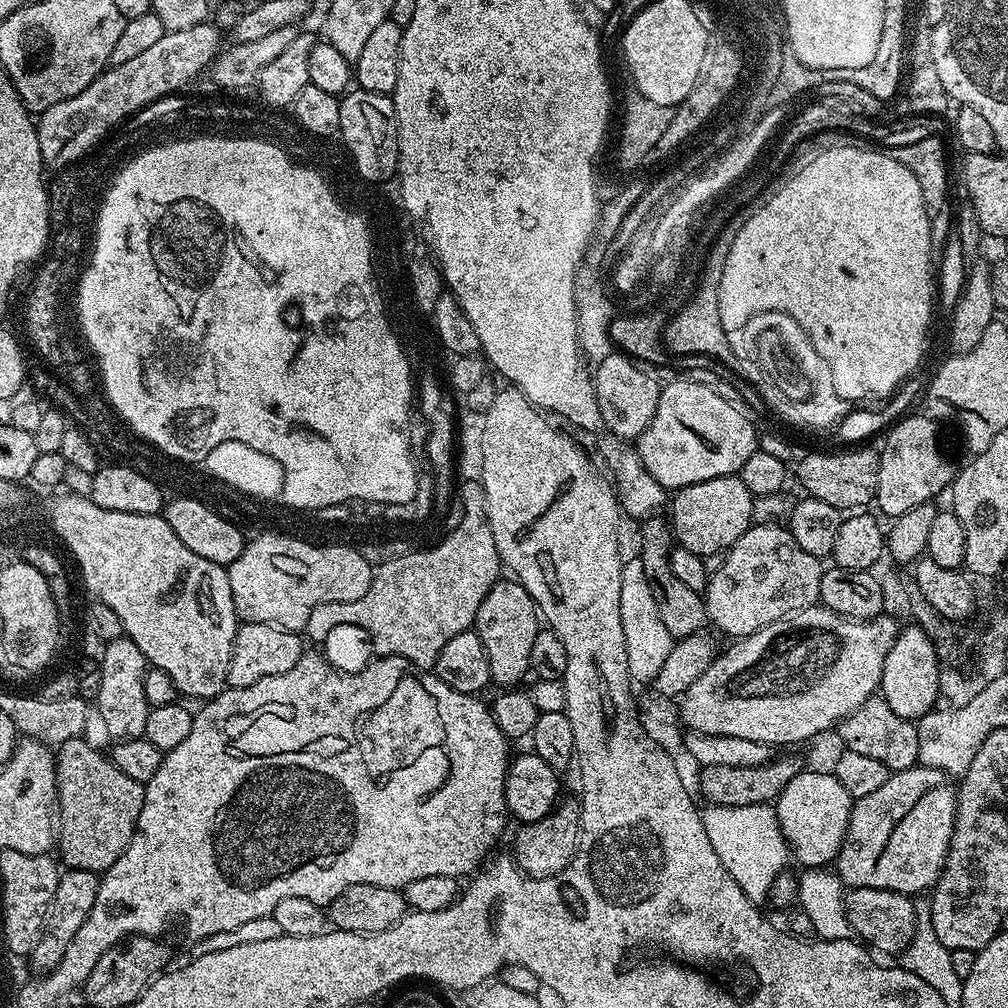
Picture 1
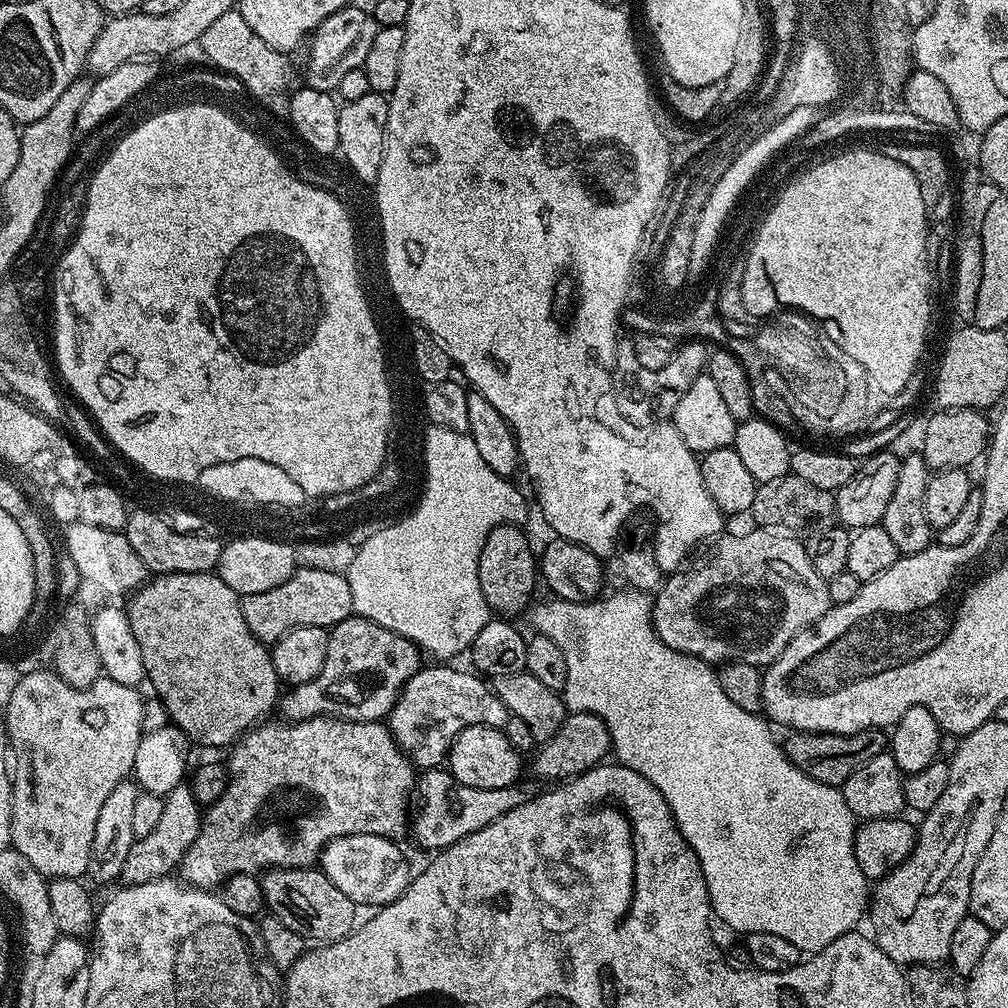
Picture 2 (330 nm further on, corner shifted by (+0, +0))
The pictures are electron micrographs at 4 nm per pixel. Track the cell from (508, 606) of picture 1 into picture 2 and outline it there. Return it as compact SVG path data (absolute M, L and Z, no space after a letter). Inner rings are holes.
M509 522L490 530L490 534L483 537L476 558L478 582L482 586L488 607L504 618L511 617L511 612L522 611L524 607L525 611L533 599L532 591L538 585L538 560L534 555L534 548L532 552L527 534L514 525L515 523Z

